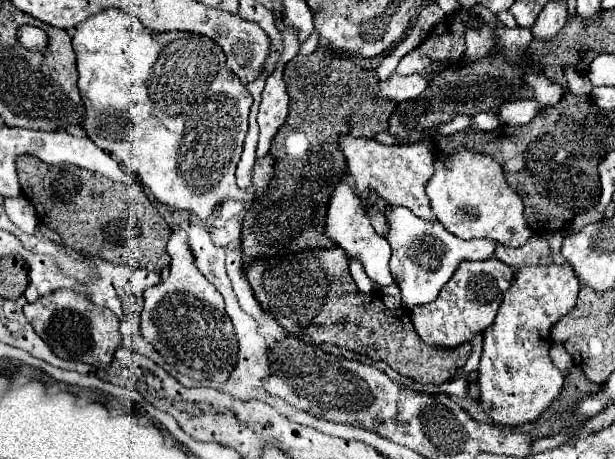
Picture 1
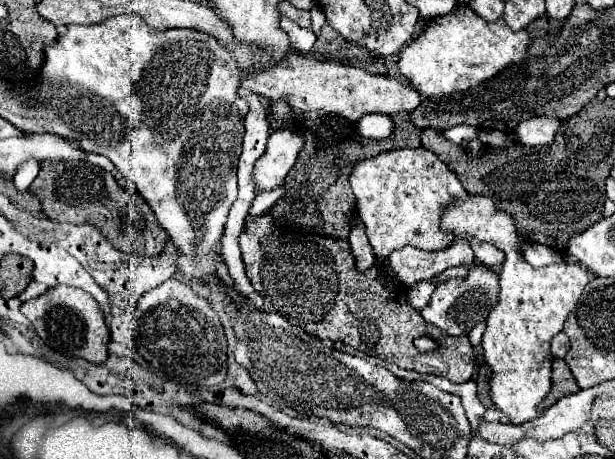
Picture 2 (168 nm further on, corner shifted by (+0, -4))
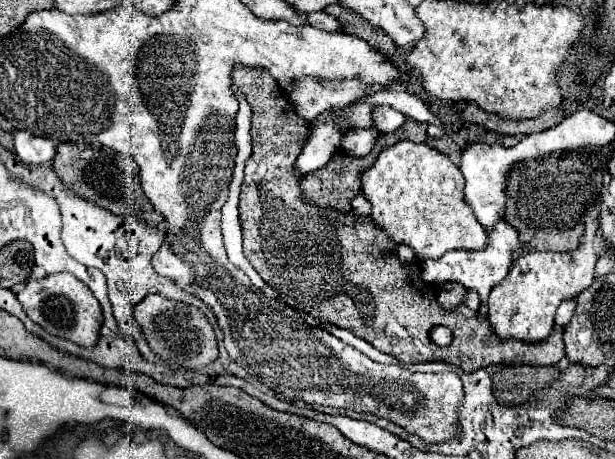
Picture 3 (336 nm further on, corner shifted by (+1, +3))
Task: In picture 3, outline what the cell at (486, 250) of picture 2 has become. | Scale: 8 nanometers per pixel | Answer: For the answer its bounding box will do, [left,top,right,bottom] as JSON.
[363,142,487,260]

